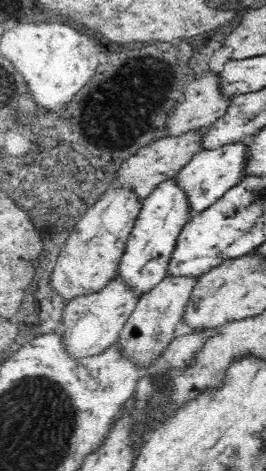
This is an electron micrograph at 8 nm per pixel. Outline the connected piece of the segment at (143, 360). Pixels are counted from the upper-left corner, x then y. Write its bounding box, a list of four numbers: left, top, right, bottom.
[117,277,197,372]

